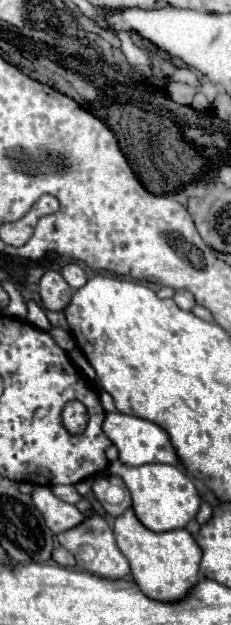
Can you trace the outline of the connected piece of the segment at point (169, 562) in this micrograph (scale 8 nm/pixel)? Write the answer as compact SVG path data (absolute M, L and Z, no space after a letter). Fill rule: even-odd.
M130 507L120 517L116 517L114 537L118 549L130 561L132 577L144 595L158 601L178 601L198 583L198 565L202 559L202 551L186 529L154 533L138 521L134 509Z

